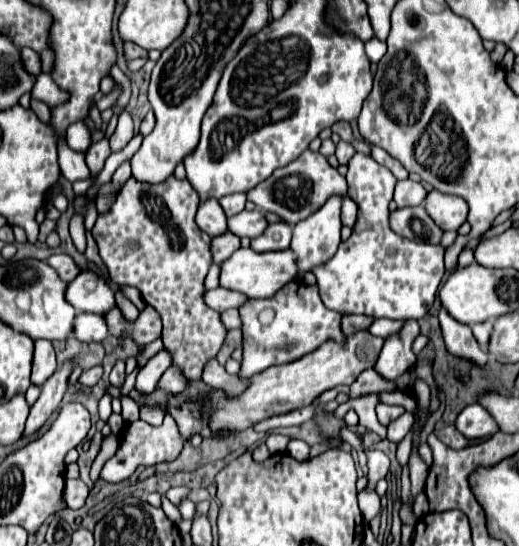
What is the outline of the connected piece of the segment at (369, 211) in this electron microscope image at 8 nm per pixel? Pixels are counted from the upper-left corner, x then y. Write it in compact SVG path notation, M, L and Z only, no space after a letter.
M355 153L349 159L349 171L347 171L347 195L357 203L359 207L359 215L357 215L357 223L353 227L353 235L339 245L337 253L333 255L333 259L329 259L325 265L319 265L313 269L315 277L317 277L317 285L319 285L319 293L323 303L337 311L337 313L355 313L355 315L373 315L373 317L387 317L387 319L421 319L429 313L441 277L445 273L443 267L443 247L441 245L427 245L427 243L415 243L409 241L397 233L393 233L393 229L389 229L389 203L393 201L393 189L397 179L393 177L393 173L385 167L381 167L375 159L371 159L365 153Z

